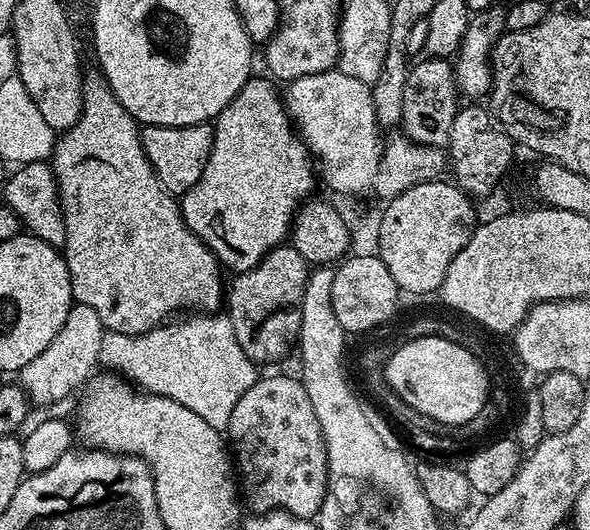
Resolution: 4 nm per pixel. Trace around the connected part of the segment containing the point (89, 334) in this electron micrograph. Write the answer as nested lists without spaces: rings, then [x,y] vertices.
[[[75,302],[65,324],[61,324],[61,332],[53,336],[53,344],[49,344],[49,348],[45,348],[41,356],[29,360],[25,368],[17,371],[18,385],[23,387],[28,399],[36,407],[51,406],[54,402],[69,397],[71,393],[74,395],[76,391],[86,386],[99,366],[99,353],[104,333],[101,316],[97,316],[97,312],[89,308],[89,304]]]

